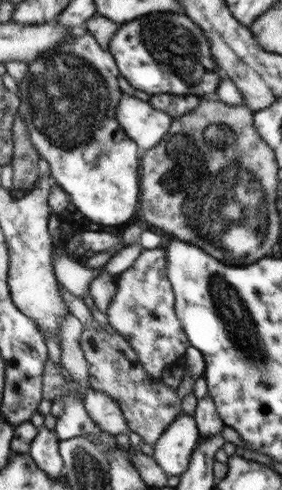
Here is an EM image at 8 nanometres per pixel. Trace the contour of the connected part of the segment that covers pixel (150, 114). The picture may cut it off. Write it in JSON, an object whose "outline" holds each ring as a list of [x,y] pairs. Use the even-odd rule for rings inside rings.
{"outline":[[[121,91],[116,118],[125,133],[139,147],[151,149],[169,131],[173,117],[155,109],[149,102]]]}

